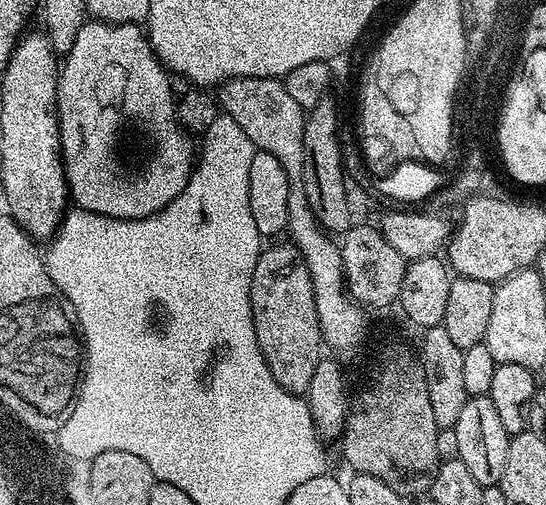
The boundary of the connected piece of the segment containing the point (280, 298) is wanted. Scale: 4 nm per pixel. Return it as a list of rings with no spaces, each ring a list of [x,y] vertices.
[[[284,242],[260,251],[253,270],[251,309],[253,330],[257,330],[257,346],[265,356],[269,374],[277,378],[277,386],[305,394],[309,391],[309,382],[313,382],[313,370],[317,370],[317,362],[321,359],[319,348],[324,347],[324,342],[319,330],[313,282],[303,255],[294,244]]]

